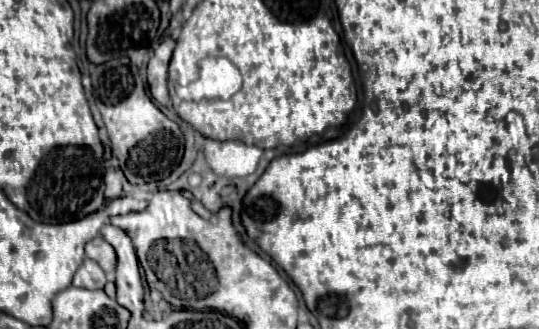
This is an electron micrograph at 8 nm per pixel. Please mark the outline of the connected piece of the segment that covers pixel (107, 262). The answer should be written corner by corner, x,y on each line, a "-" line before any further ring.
100,236
92,238
86,244
86,256
96,260
102,266
102,270
110,276
110,280
114,278
114,272
116,272
116,252
104,238
100,238

